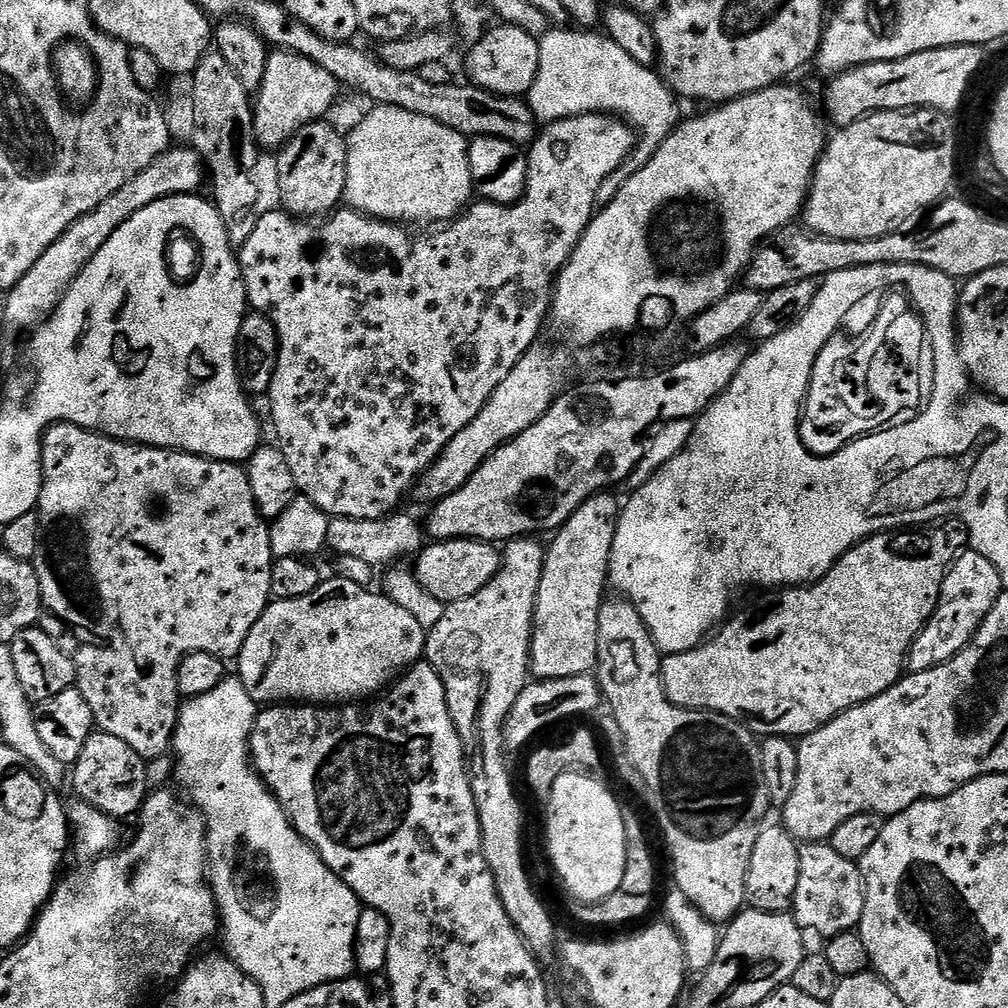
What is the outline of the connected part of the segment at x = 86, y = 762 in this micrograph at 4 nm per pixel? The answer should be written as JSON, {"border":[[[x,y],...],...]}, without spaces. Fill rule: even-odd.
{"border":[[[93,730],[90,734],[90,738],[86,738],[86,744],[82,746],[82,754],[78,754],[75,764],[71,765],[70,768],[70,788],[72,788],[76,793],[74,793],[75,799],[86,802],[90,806],[94,806],[94,810],[98,810],[102,814],[111,816],[113,820],[117,822],[124,822],[127,816],[135,817],[139,813],[141,805],[144,804],[145,800],[148,798],[150,787],[147,782],[147,763],[132,747],[126,742],[122,742],[119,738],[114,738],[114,734],[106,734],[105,732],[99,730]]]}

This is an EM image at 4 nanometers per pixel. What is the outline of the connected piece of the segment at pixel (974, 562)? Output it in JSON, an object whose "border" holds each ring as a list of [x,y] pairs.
{"border":[[[971,550],[961,551],[954,563],[948,567],[934,614],[912,643],[912,649],[908,652],[907,671],[925,672],[953,660],[972,641],[1004,591],[1002,578],[998,578],[998,570],[988,559]]]}

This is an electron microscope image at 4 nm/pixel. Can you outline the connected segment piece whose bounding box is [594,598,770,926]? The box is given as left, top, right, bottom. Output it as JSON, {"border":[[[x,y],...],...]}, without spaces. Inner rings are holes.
{"border":[[[627,598],[605,599],[598,614],[598,658],[594,675],[599,683],[603,699],[606,701],[607,711],[618,722],[618,726],[624,735],[624,748],[632,760],[633,766],[638,770],[638,774],[644,783],[643,791],[648,792],[648,804],[652,807],[652,812],[656,815],[656,820],[660,823],[660,828],[664,831],[664,840],[668,843],[668,852],[672,855],[672,872],[676,875],[675,887],[693,906],[700,911],[700,915],[705,920],[712,921],[717,926],[727,925],[740,915],[746,904],[746,870],[750,866],[750,854],[754,854],[754,842],[758,842],[758,834],[765,823],[764,815],[770,809],[768,791],[762,778],[760,769],[760,744],[757,737],[749,728],[745,728],[737,720],[731,720],[725,716],[719,716],[717,712],[692,712],[689,708],[679,708],[677,704],[672,704],[668,700],[668,695],[664,693],[664,683],[660,680],[660,665],[662,663],[662,653],[654,641],[646,622],[638,614],[636,607]]]}

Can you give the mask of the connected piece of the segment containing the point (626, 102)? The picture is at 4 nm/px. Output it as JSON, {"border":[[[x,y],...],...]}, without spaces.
{"border":[[[549,30],[539,37],[539,68],[536,74],[536,78],[533,82],[533,86],[529,89],[526,95],[526,102],[532,111],[533,117],[540,122],[551,122],[553,120],[564,120],[566,117],[583,116],[586,113],[599,112],[601,114],[611,114],[624,121],[629,128],[633,129],[638,137],[636,146],[632,150],[631,157],[622,162],[622,166],[618,170],[614,170],[614,174],[610,174],[610,178],[606,178],[606,182],[602,182],[602,186],[598,190],[596,195],[597,205],[603,206],[609,204],[612,199],[618,194],[618,190],[623,184],[625,184],[631,176],[638,174],[642,170],[642,166],[646,166],[646,162],[650,162],[650,158],[654,158],[654,154],[662,146],[662,142],[666,142],[666,138],[671,132],[676,129],[677,124],[681,123],[682,115],[680,116],[680,108],[678,103],[678,97],[667,84],[660,78],[659,71],[653,70],[644,64],[634,62],[634,58],[630,58],[630,54],[626,54],[626,50],[621,50],[618,46],[618,42],[614,42],[607,34],[601,34],[596,30],[571,30],[572,32],[564,32],[568,30]]]}

